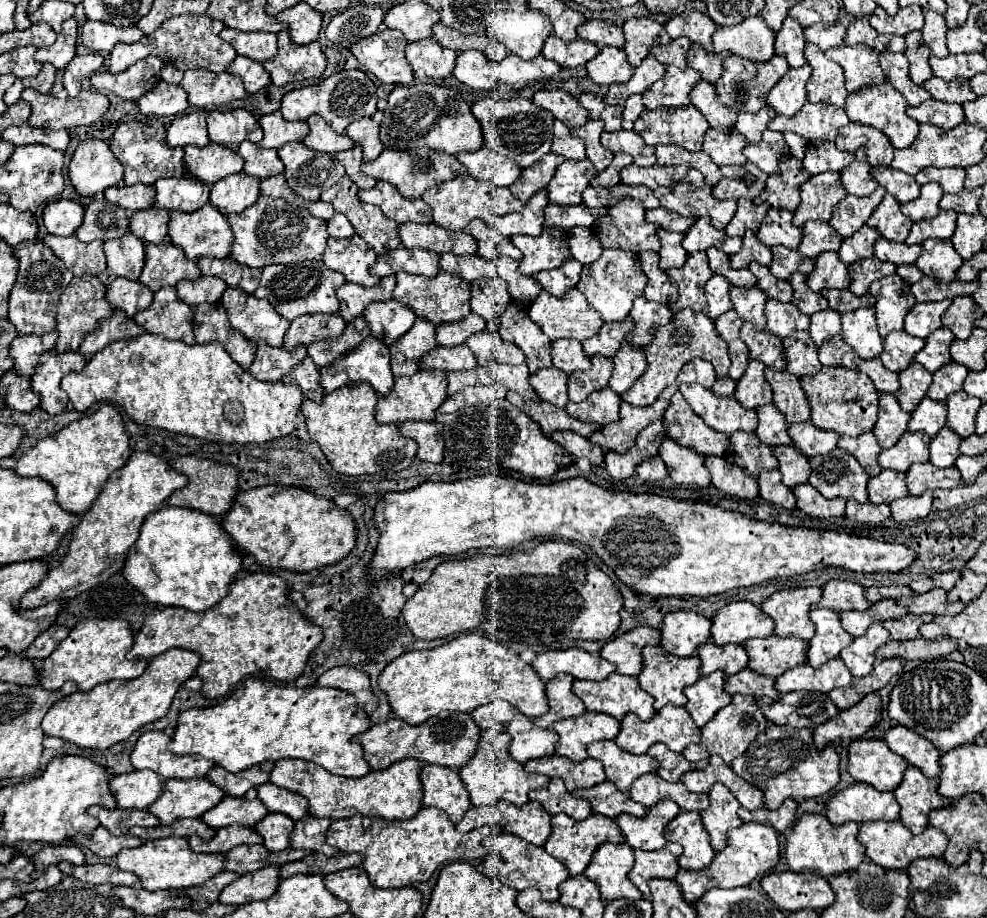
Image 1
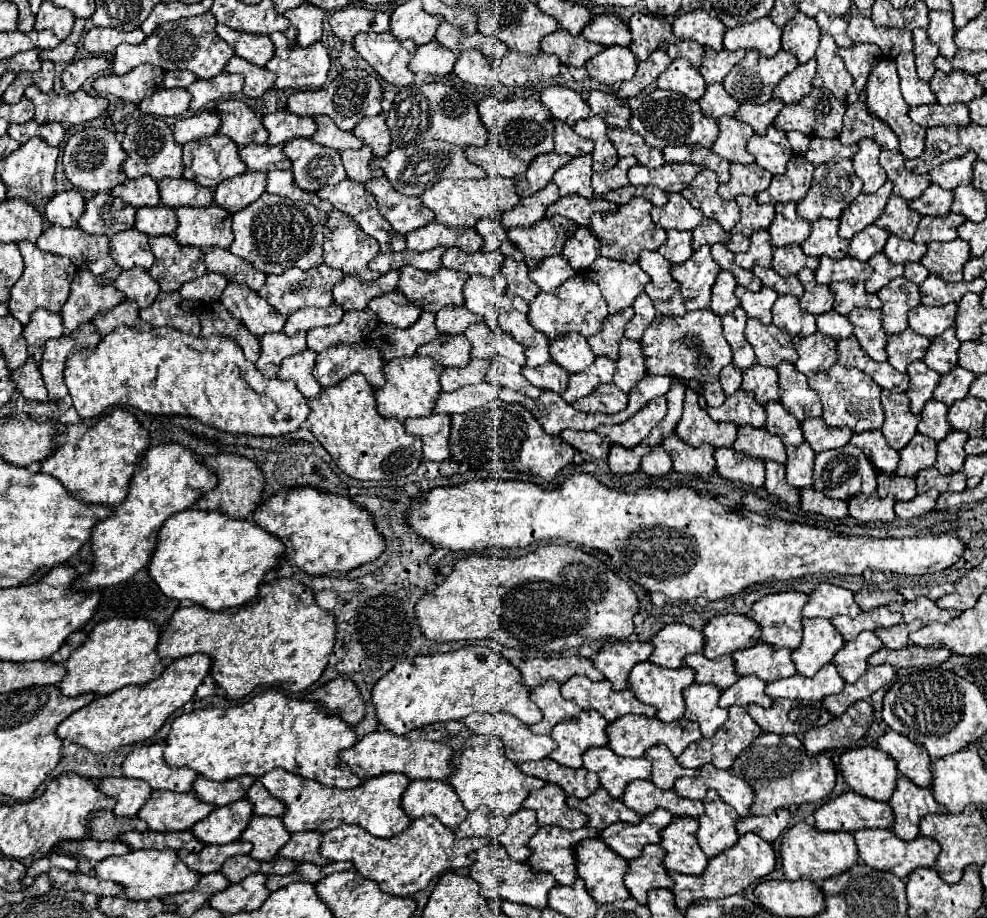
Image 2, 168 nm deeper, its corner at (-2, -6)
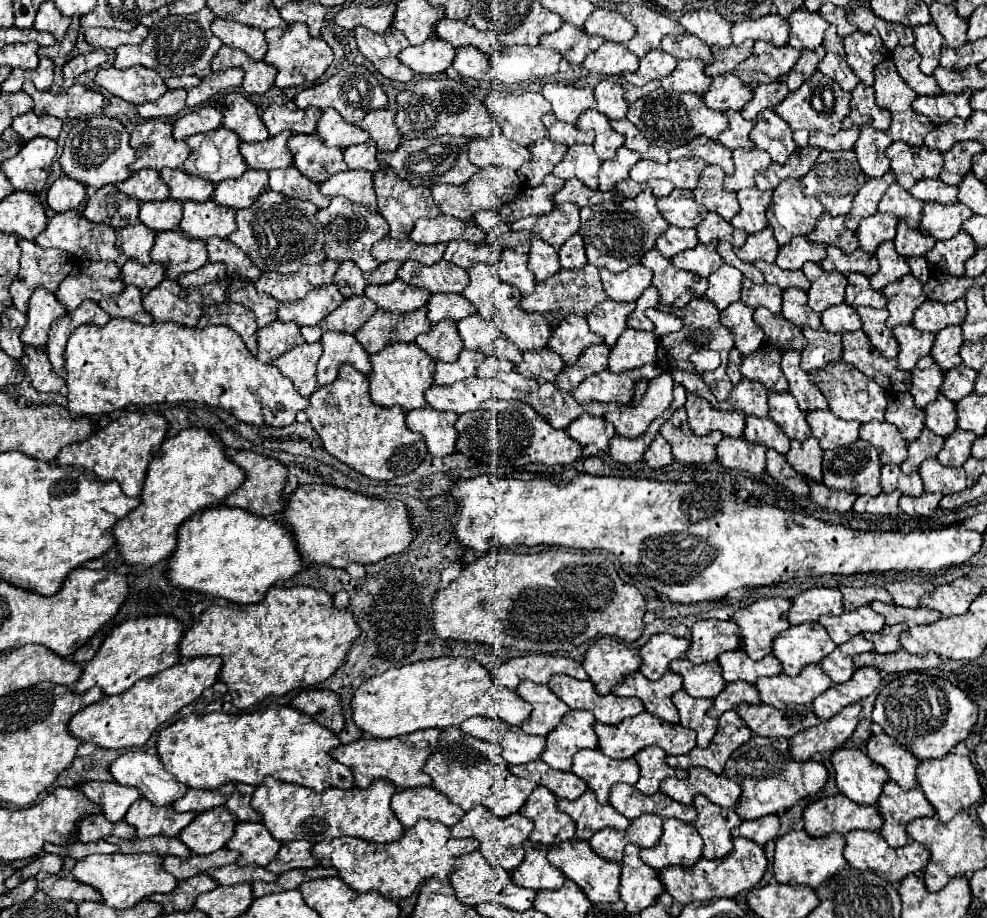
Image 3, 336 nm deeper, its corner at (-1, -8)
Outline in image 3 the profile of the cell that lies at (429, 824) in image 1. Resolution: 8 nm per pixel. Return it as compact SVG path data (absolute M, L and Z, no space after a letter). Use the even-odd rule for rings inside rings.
M418 820L416 826L408 828L400 840L390 844L370 844L360 838L340 836L314 844L312 854L324 868L336 868L340 872L340 878L348 882L348 886L352 886L354 890L376 890L388 900L398 900L412 896L416 888L430 878L448 880L456 866L456 858L466 852L478 850L478 846L480 842L476 838L452 838L450 828L440 822Z

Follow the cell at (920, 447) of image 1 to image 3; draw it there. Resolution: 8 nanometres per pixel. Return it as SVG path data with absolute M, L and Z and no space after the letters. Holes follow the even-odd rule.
M922 430L920 438L916 438L914 442L908 444L908 458L906 462L900 464L900 470L904 474L912 474L918 470L918 466L928 460L928 458L936 458L938 452L944 446L944 438L938 438L934 434L930 434L930 430Z

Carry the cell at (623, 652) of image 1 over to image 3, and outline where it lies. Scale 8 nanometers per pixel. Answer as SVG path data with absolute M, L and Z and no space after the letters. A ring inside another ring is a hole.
M604 636L598 638L586 652L582 666L596 686L598 694L610 694L614 686L622 684L624 676L636 672L642 666L638 652L626 644Z

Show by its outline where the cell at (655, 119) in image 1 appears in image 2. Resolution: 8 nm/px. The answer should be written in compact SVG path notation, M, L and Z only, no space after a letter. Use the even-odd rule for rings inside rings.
M653 90L643 104L631 114L629 128L645 138L645 142L657 150L663 150L667 146L679 146L679 144L701 144L705 148L711 148L715 144L719 128L715 118L709 118L701 112L701 106L697 100L687 100L685 96L679 96L679 92L671 90Z

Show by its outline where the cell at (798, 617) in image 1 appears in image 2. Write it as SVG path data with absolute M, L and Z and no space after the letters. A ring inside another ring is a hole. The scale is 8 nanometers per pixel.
M777 592L757 600L751 618L761 626L761 640L775 650L795 650L803 634L801 608L805 602L807 594L801 592Z

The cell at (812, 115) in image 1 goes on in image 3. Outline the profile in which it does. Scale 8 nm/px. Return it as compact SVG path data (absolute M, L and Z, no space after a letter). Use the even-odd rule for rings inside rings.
M814 72L810 82L804 82L802 88L798 88L794 94L788 94L786 100L782 100L774 112L792 128L804 128L808 132L826 132L826 134L836 134L840 130L842 120L850 112L850 92L844 92L842 88L834 86L824 74Z

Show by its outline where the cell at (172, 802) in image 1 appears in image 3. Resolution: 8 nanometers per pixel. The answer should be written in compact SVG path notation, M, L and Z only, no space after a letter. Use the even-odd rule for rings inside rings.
M136 800L128 814L126 822L136 826L138 838L148 836L178 836L184 826L188 826L196 818L196 812L176 812L172 806L154 806L150 800Z

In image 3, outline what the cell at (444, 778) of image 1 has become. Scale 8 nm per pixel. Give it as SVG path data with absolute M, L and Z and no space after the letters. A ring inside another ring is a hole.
M406 788L392 796L392 810L404 828L412 828L420 818L442 822L444 826L454 826L462 820L464 810L452 804L446 794L436 788Z

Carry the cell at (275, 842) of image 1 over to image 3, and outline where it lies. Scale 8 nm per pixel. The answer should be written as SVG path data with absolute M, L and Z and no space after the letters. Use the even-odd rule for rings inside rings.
M238 822L234 836L226 844L226 848L240 852L238 864L242 866L266 866L276 856L280 846L282 842L272 838L270 830L262 822Z

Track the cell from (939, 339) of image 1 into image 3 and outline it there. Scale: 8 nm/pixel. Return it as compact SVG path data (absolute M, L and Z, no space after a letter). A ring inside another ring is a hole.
M950 326L950 328L944 328L936 334L936 342L932 346L932 358L936 360L936 364L946 372L950 368L956 368L962 364L960 360L960 346L962 346L962 330L960 326Z

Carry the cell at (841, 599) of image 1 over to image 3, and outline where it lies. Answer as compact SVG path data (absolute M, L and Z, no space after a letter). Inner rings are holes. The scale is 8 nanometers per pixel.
M810 588L798 594L792 600L790 608L790 624L804 624L804 622L816 622L822 614L842 614L842 592L838 588Z

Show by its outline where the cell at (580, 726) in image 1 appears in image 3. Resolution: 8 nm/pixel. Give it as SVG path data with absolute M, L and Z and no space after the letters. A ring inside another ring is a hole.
M570 710L554 732L546 736L546 752L542 760L554 770L568 772L572 768L572 758L582 748L596 748L598 738L594 732L594 716L590 712Z

